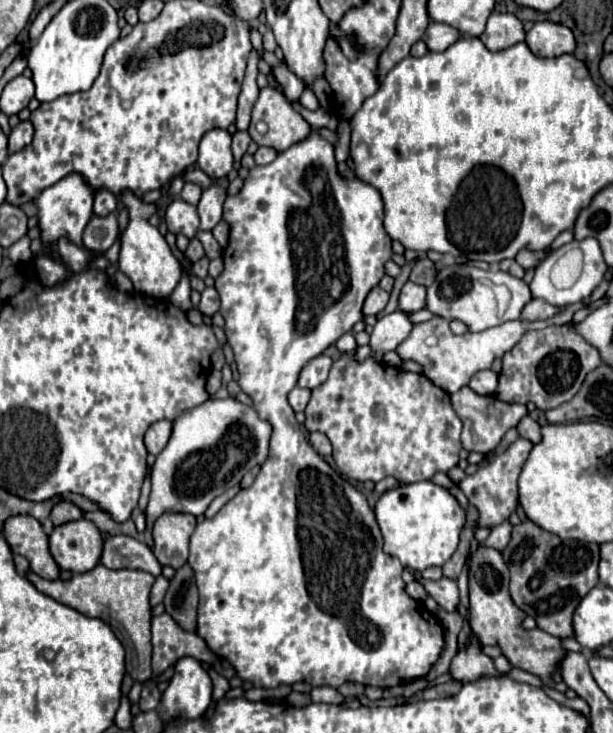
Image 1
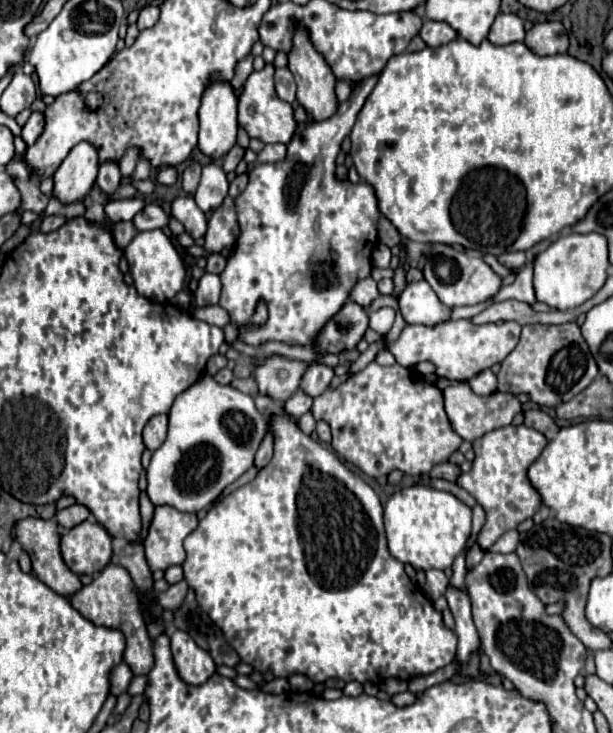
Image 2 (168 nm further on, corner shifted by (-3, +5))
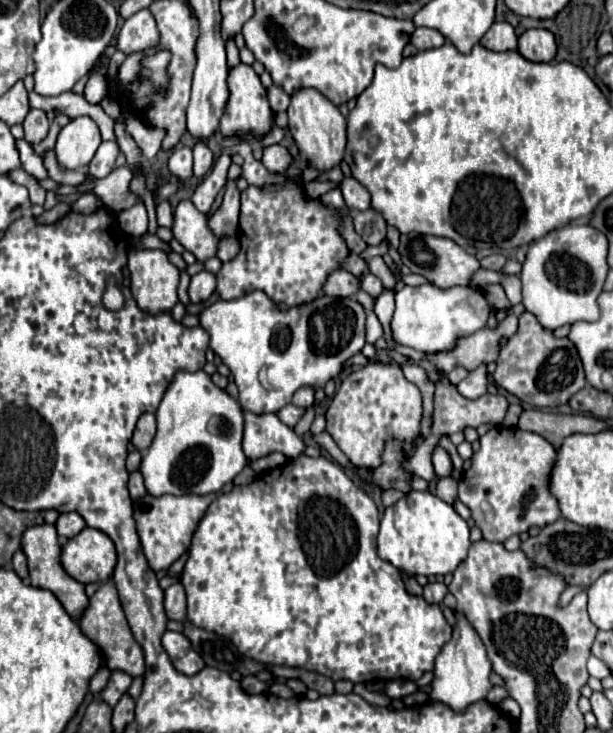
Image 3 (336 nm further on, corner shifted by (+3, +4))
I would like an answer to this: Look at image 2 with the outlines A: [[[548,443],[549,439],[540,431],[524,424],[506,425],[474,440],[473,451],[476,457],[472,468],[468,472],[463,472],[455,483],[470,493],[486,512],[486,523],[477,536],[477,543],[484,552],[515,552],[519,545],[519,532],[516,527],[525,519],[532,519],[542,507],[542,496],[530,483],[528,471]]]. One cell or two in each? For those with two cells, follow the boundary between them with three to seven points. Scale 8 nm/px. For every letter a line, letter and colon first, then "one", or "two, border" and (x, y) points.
A: two, border (515, 529), (510, 528), (506, 530), (489, 547), (489, 550)

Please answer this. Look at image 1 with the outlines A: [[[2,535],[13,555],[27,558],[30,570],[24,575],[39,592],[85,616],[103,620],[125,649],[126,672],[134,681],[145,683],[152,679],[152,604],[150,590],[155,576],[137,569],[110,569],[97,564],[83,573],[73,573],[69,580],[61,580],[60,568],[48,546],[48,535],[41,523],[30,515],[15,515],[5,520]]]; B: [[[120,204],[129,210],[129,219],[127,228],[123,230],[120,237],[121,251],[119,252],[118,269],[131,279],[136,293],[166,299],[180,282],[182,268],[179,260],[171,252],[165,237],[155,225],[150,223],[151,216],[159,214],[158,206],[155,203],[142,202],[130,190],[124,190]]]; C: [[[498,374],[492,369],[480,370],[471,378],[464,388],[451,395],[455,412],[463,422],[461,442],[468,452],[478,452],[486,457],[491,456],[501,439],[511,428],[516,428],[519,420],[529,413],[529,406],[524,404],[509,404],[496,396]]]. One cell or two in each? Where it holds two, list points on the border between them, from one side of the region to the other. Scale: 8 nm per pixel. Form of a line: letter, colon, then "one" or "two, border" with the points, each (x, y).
A: two, border (30, 570), (47, 579), (59, 579)
B: one
C: two, border (467, 385), (477, 393), (495, 395)

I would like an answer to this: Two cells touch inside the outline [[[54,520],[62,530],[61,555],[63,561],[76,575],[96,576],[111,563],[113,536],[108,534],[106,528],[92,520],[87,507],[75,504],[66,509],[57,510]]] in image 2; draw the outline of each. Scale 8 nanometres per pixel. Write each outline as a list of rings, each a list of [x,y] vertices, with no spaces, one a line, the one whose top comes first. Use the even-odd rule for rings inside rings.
[[[71,505],[66,509],[57,510],[54,520],[62,531],[73,529],[76,525],[80,525],[83,521],[92,520],[90,511],[84,505]]]
[[[83,521],[73,529],[62,531],[63,561],[78,576],[96,576],[111,563],[112,538],[98,522]]]

